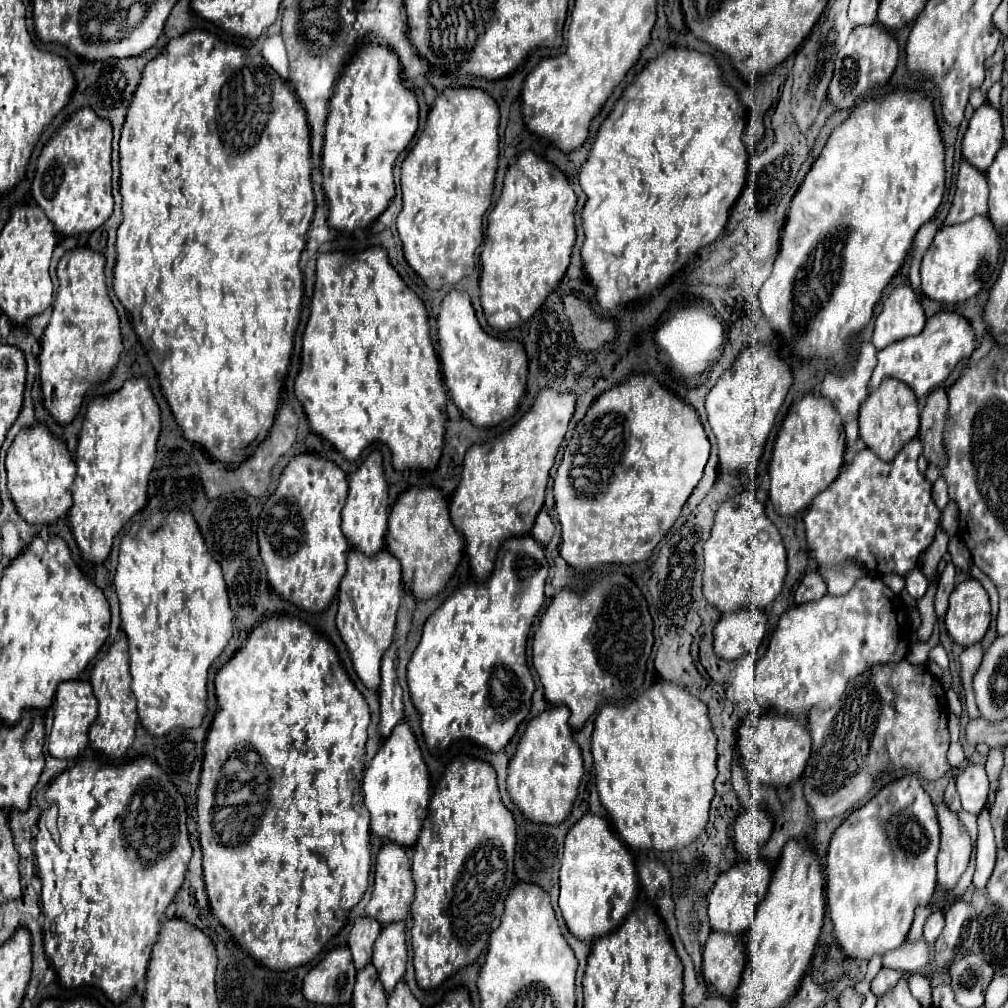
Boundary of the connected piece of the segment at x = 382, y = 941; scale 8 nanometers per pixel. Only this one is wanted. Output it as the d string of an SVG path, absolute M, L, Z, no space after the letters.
M392 922L382 928L372 954L372 964L378 970L378 976L384 984L384 990L390 992L396 982L406 972L406 932L404 922Z

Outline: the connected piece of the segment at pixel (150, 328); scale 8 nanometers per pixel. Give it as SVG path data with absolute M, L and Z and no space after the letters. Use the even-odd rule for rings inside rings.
M190 30L174 40L170 40L170 44L164 48L162 54L158 54L154 60L150 60L150 64L146 64L144 68L144 74L142 74L142 80L134 92L134 100L130 102L130 108L128 108L128 114L126 114L126 124L122 128L122 136L120 136L120 194L122 194L122 224L118 226L118 240L116 240L116 252L118 252L118 262L116 262L116 268L114 268L114 292L118 296L118 300L122 302L122 306L130 312L132 316L132 324L134 324L134 330L142 342L142 346L146 348L156 372L158 372L158 378L160 378L160 386L168 398L168 404L172 408L172 414L178 422L178 426L182 428L184 436L200 446L206 448L206 452L210 456L214 456L214 460L220 460L220 462L226 462L226 464L240 464L244 458L238 458L246 452L246 448L250 448L254 444L254 440L264 440L264 436L268 434L272 422L274 422L274 412L278 408L278 400L280 400L280 394L282 394L282 388L284 388L284 378L286 378L286 372L288 372L288 364L290 364L290 354L292 354L292 340L294 340L294 332L296 332L296 326L298 326L298 320L300 320L300 308L302 308L302 272L300 272L300 266L298 266L298 260L300 260L300 252L304 250L304 244L306 244L306 232L308 232L308 226L310 226L310 220L314 216L314 190L312 190L312 182L310 182L310 128L308 128L308 122L306 122L306 112L304 108L298 104L298 98L294 94L294 90L280 80L280 76L266 64L266 60L260 56L260 54L252 54L252 56L244 56L240 46L236 44L226 44L222 42L220 38L208 34L208 32L202 32L202 30ZM258 102L268 102L268 110L266 106L260 108Z

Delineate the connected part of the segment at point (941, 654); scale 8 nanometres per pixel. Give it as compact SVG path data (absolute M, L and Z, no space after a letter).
M940 644L935 647L933 647L929 652L929 658L941 666L944 670L949 670L949 658L947 655L947 652L945 651L944 647Z

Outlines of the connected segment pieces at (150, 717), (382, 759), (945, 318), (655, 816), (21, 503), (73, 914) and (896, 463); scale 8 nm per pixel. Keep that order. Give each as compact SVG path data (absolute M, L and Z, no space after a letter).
M182 512L154 516L140 526L134 540L122 538L114 586L120 600L122 628L130 642L132 692L138 700L142 726L154 736L162 736L172 728L196 728L206 714L208 668L232 638L234 614L228 602L222 570L210 556L194 518Z
M406 720L398 722L398 728L394 728L386 740L382 740L376 756L368 762L362 790L364 804L370 812L372 832L400 846L412 846L418 840L422 822L428 812L430 774L422 760L422 750L416 742L416 736Z
M938 312L932 318L928 318L924 330L918 336L894 342L878 352L876 356L878 364L872 372L868 386L870 390L874 390L878 388L884 376L892 376L902 380L906 386L910 386L916 398L928 396L932 390L940 388L946 382L946 378L954 372L958 362L970 358L974 350L976 350L976 334L970 322L956 312Z
M658 680L624 708L604 704L594 720L592 756L600 802L630 848L678 850L706 826L716 778L716 734L706 704L682 684Z
M36 422L34 426L28 426L28 428L22 428L18 432L18 436L14 438L12 446L8 448L8 454L6 454L6 474L8 474L8 490L10 490L10 496L16 504L16 510L20 512L20 516L30 522L30 524L50 524L50 522L56 522L62 514L66 514L72 506L72 494L70 494L70 486L72 486L72 480L76 476L76 464L72 460L72 454L68 452L66 444L56 438L48 426Z
M90 752L82 754L70 770L54 778L46 790L46 798L58 804L60 834L60 842L56 844L50 830L40 820L34 838L36 872L42 880L40 902L44 910L46 954L64 986L94 984L118 1004L144 980L150 952L164 920L164 910L182 886L192 858L186 830L186 802L166 772L148 756L116 764L100 762Z
M918 436L910 440L892 462L878 460L878 456L868 448L860 450L854 460L842 468L830 488L814 498L804 514L804 528L808 550L816 558L818 566L840 570L846 562L854 562L868 574L874 572L878 576L906 574L920 566L920 556L930 546L936 532L936 520L940 516L940 510L932 500L932 484L918 470L918 458L922 452L924 446Z

